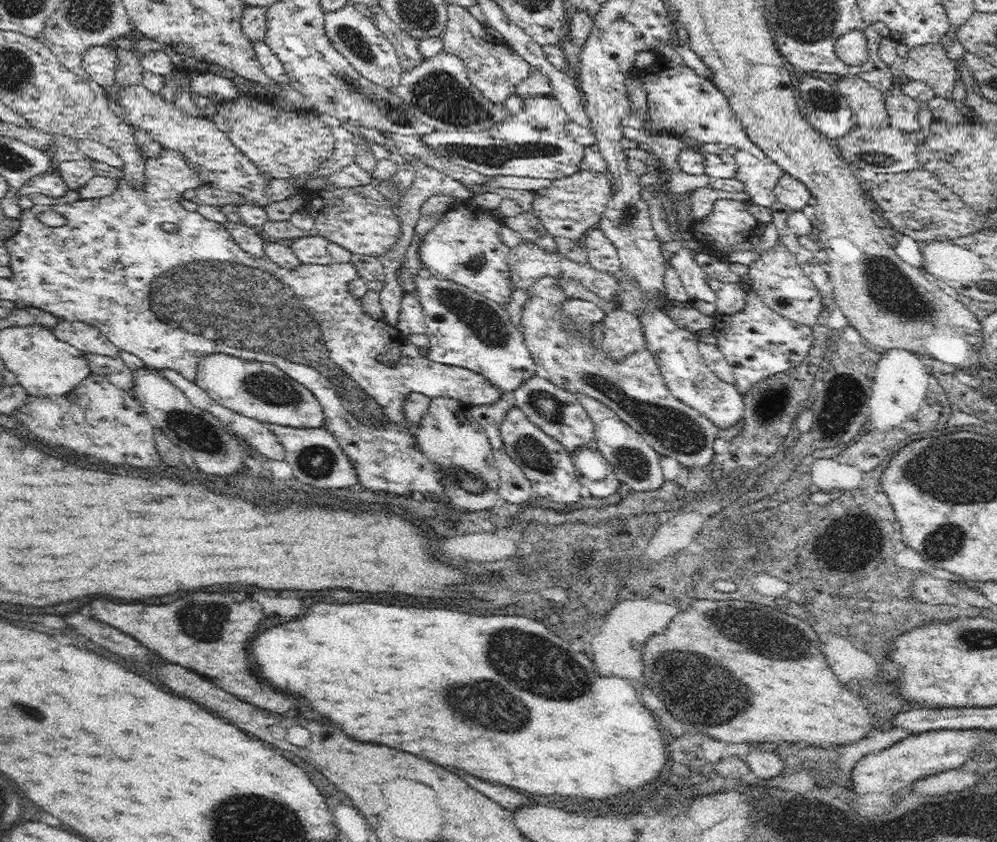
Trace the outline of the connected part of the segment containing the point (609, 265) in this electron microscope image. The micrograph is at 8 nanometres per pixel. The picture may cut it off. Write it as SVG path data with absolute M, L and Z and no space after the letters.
M598 226L589 229L580 242L587 249L587 260L596 270L618 274L620 261L616 247Z

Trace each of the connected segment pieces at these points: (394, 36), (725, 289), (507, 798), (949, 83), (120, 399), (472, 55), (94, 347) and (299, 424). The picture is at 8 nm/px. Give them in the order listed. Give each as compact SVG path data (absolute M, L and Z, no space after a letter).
M379 3L373 4L373 19L376 26L381 30L384 36L392 43L403 71L412 70L417 67L423 60L423 56L418 52L418 39L410 36L403 31L395 22L384 12Z
M708 275L705 278L717 297L717 314L734 316L736 312L747 307L748 286L746 284L722 283Z
M456 770L472 788L476 788L478 792L482 792L484 796L488 796L488 798L492 798L494 802L498 802L500 806L504 806L504 808L508 808L508 810L516 810L516 808L520 808L520 806L524 806L524 804L532 805L532 800L530 798L526 798L524 794L520 794L520 792L516 792L514 788L508 788L508 786L502 786L502 784L496 784L496 782L484 782L484 780L480 780L480 778L474 778L474 776L470 776L470 774L466 774L466 772L460 772L460 770Z
M940 43L910 48L903 72L915 81L927 84L935 97L952 100L960 62L954 62Z
M92 372L88 378L82 381L82 384L64 396L37 397L28 395L25 403L13 416L22 426L26 426L34 436L38 436L38 440L66 446L78 454L88 454L88 456L108 460L112 464L128 464L128 466L138 466L138 468L150 468L150 466L160 464L160 456L156 450L154 423L145 408L132 393L112 384L108 378Z
M458 4L446 7L448 20L440 36L443 50L463 60L467 76L484 98L495 104L503 104L510 96L517 93L517 86L526 76L532 74L532 66L516 51L505 43L496 40L470 12Z
M78 320L61 321L52 328L56 338L70 344L84 354L101 355L117 358L119 348L108 340L95 326L90 326Z
M215 353L200 359L197 368L195 383L208 393L208 396L231 408L242 416L248 416L266 424L280 424L295 428L319 428L325 425L324 411L319 400L296 380L292 380L280 367L270 363L261 363L257 360L240 359L236 356Z

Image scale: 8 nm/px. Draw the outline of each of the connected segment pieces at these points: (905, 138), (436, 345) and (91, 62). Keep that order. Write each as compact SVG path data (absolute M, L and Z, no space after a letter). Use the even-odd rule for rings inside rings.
M889 120L878 128L855 125L848 134L837 139L835 145L839 154L842 154L849 164L854 163L858 169L869 168L876 174L894 174L920 167L917 156L914 156L914 141L913 137L910 137L910 132L892 126Z
M422 266L415 280L416 293L426 315L428 347L424 356L434 363L470 369L484 375L500 391L515 391L534 376L536 368L522 331L502 305L454 281L434 277Z
M96 45L89 48L84 53L81 66L104 89L111 86L118 67L114 46Z

